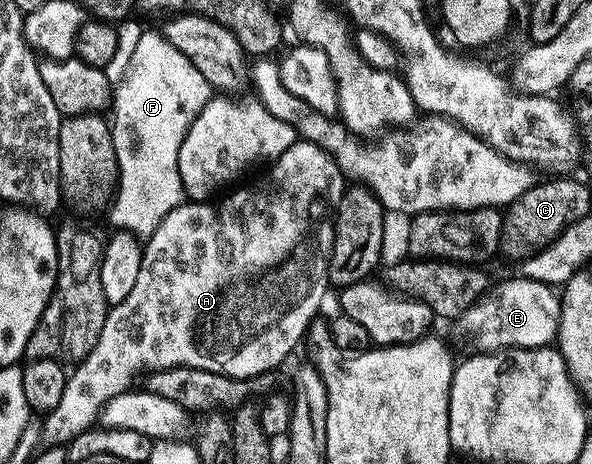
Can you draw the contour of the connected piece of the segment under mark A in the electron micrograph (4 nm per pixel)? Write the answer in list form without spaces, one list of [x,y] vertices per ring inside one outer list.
[[[298,140],[282,156],[278,156],[267,167],[268,178],[260,182],[260,186],[248,186],[245,190],[236,190],[229,198],[221,200],[217,206],[208,200],[188,200],[173,208],[156,225],[155,232],[149,236],[143,245],[144,259],[141,261],[141,272],[134,288],[121,303],[113,305],[106,316],[106,324],[102,328],[102,336],[98,336],[98,344],[84,358],[83,362],[75,367],[76,370],[67,375],[65,391],[61,403],[46,414],[40,427],[40,440],[45,447],[60,448],[70,444],[82,432],[93,429],[92,422],[101,417],[104,406],[114,400],[119,394],[127,394],[133,389],[139,374],[151,375],[155,371],[177,369],[180,366],[205,369],[206,372],[220,373],[222,376],[234,378],[254,379],[260,374],[275,371],[289,361],[288,353],[296,345],[305,341],[308,325],[320,312],[320,301],[324,298],[324,289],[329,289],[328,258],[332,254],[332,235],[334,207],[341,199],[342,191],[346,186],[346,179],[340,173],[335,161],[317,143],[307,140]]]

